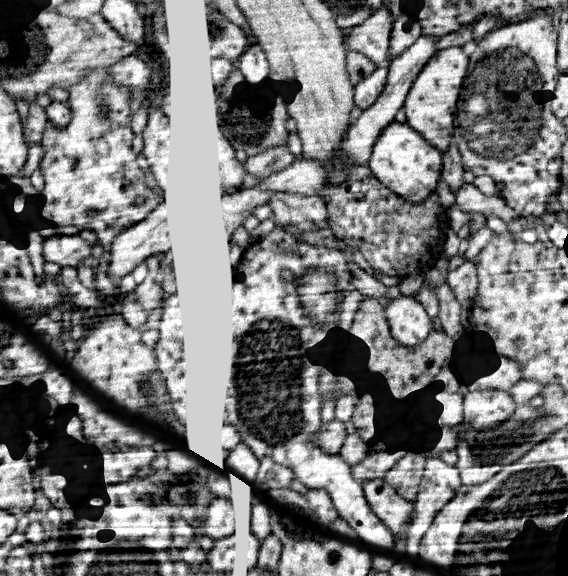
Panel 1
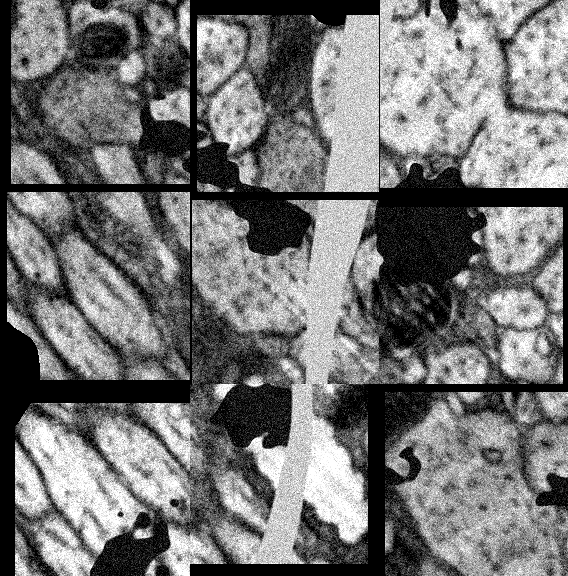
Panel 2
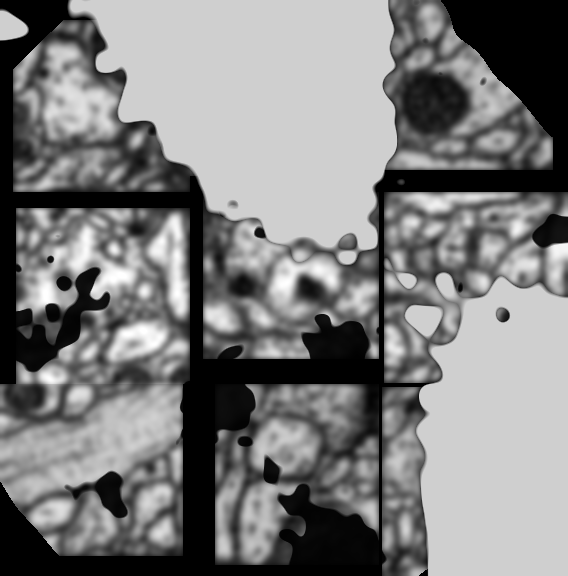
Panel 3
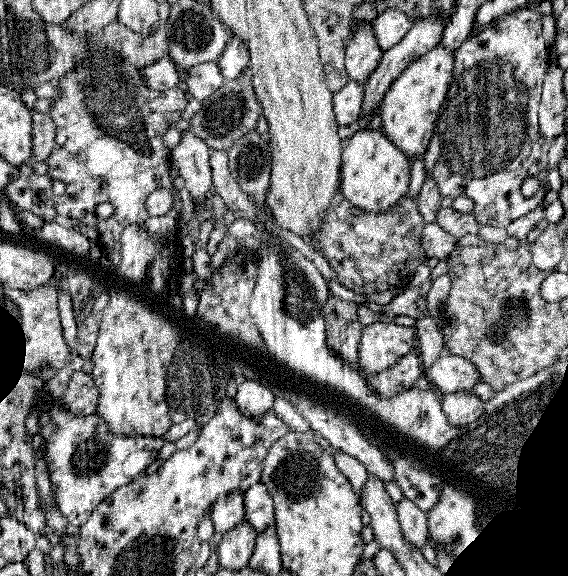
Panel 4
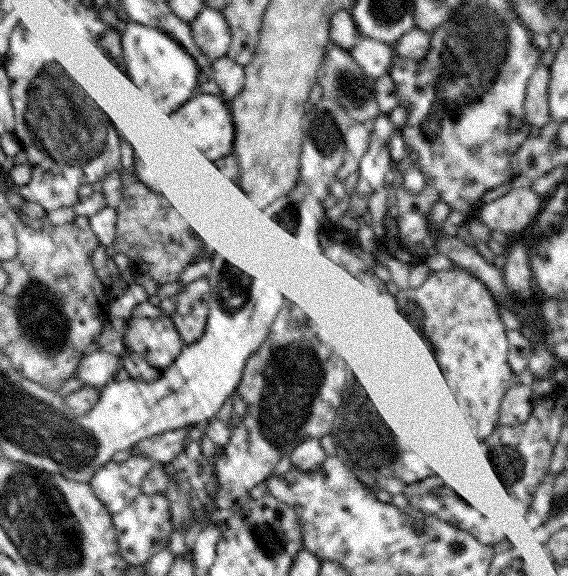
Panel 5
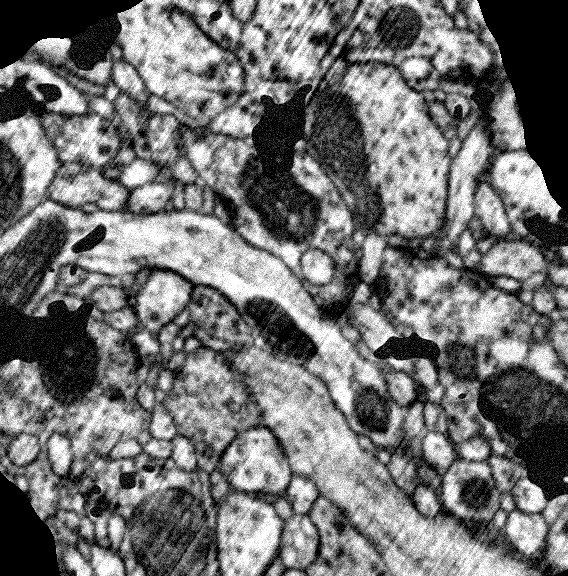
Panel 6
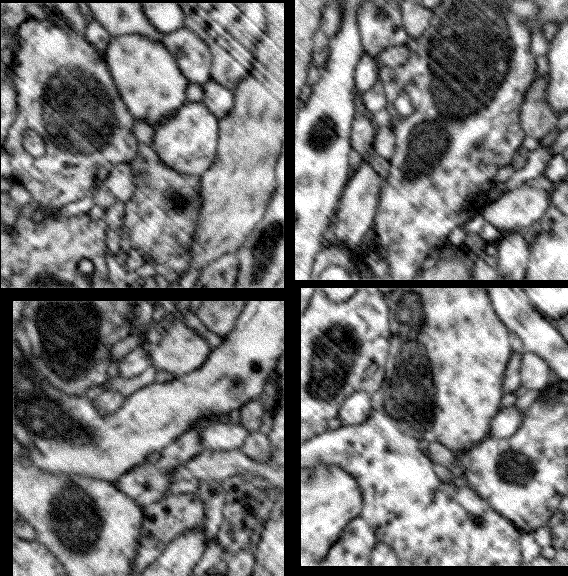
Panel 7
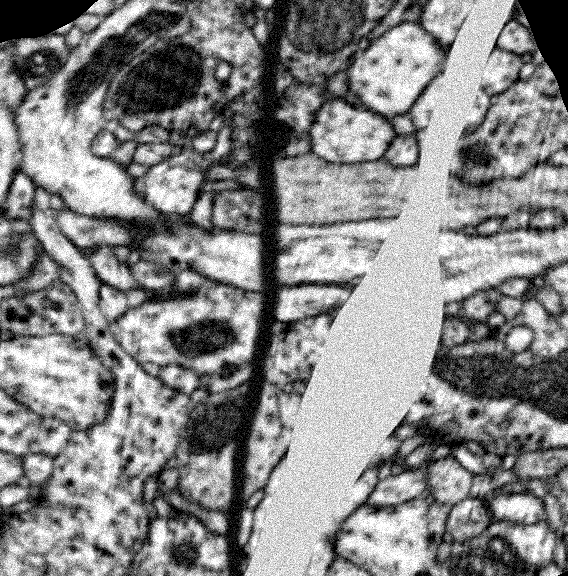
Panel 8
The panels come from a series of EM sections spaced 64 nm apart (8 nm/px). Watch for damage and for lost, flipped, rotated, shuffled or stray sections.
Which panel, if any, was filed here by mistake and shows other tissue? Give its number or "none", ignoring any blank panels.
2

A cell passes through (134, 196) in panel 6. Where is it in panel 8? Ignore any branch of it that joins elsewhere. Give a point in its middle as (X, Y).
(111, 271)

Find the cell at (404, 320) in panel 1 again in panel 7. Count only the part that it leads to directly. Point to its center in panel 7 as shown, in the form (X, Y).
(173, 347)

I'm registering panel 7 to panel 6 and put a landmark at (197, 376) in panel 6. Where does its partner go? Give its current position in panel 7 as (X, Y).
(168, 247)

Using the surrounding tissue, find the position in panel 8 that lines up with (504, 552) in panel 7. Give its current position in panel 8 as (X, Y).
(98, 573)

